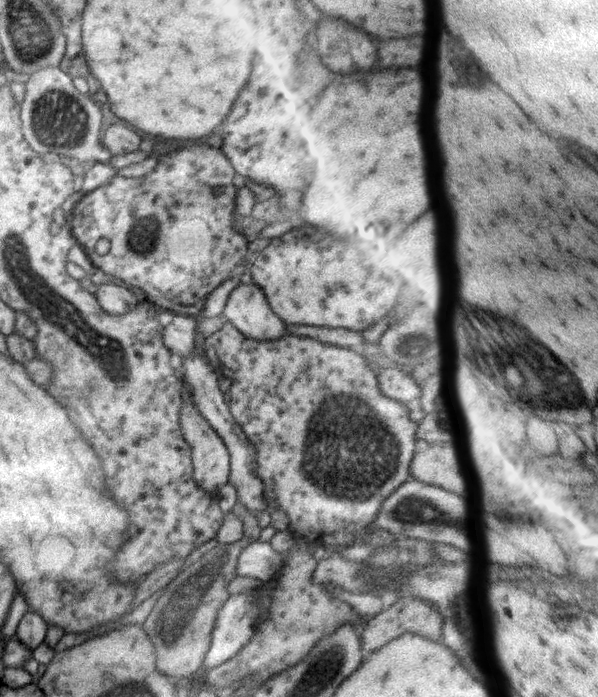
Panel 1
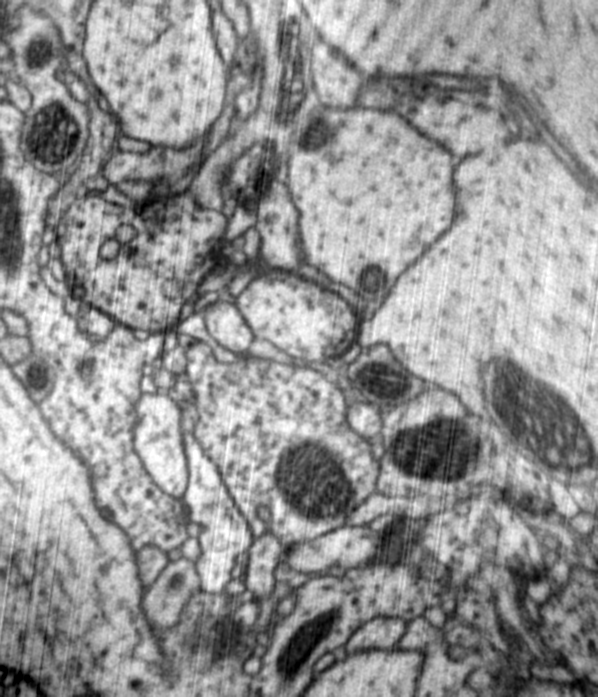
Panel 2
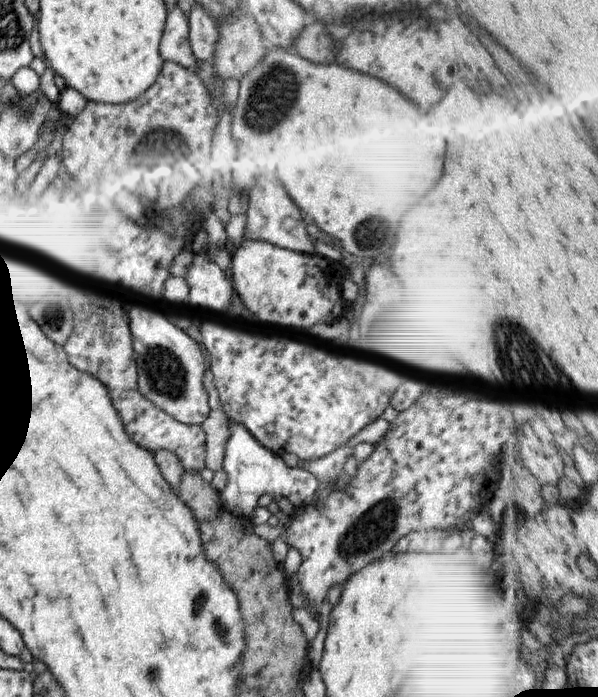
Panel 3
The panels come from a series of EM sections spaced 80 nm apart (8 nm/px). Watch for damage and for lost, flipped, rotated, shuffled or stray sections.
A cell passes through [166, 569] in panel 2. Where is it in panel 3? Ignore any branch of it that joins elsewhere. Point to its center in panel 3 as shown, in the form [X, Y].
[202, 501]

